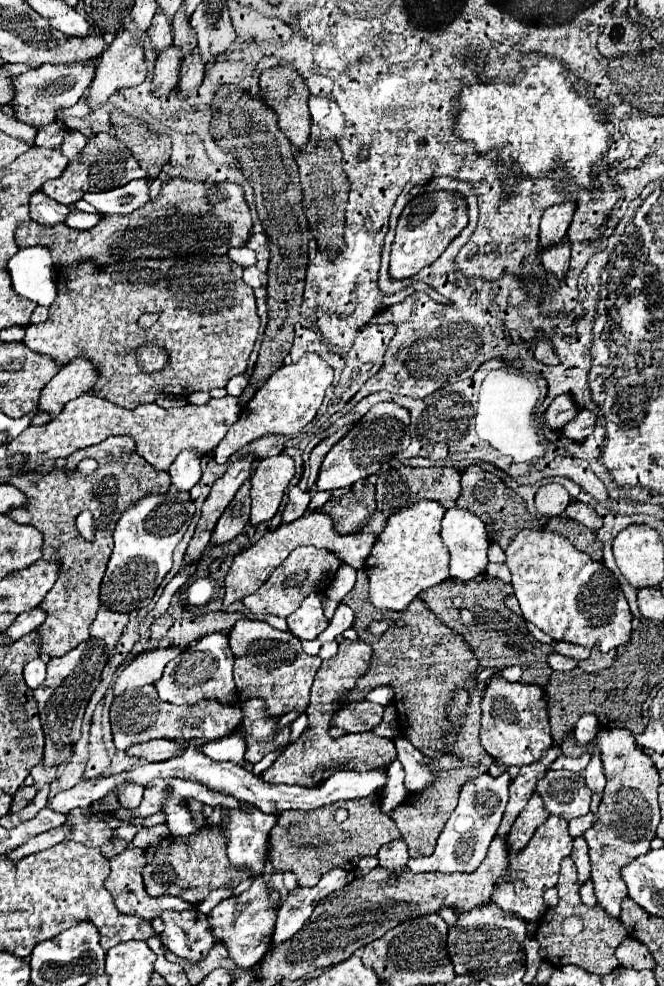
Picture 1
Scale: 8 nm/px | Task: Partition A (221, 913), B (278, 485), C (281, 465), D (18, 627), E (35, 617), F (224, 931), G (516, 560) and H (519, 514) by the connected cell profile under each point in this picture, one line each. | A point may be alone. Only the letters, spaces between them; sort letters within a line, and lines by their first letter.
A F
B C
D E
G
H

